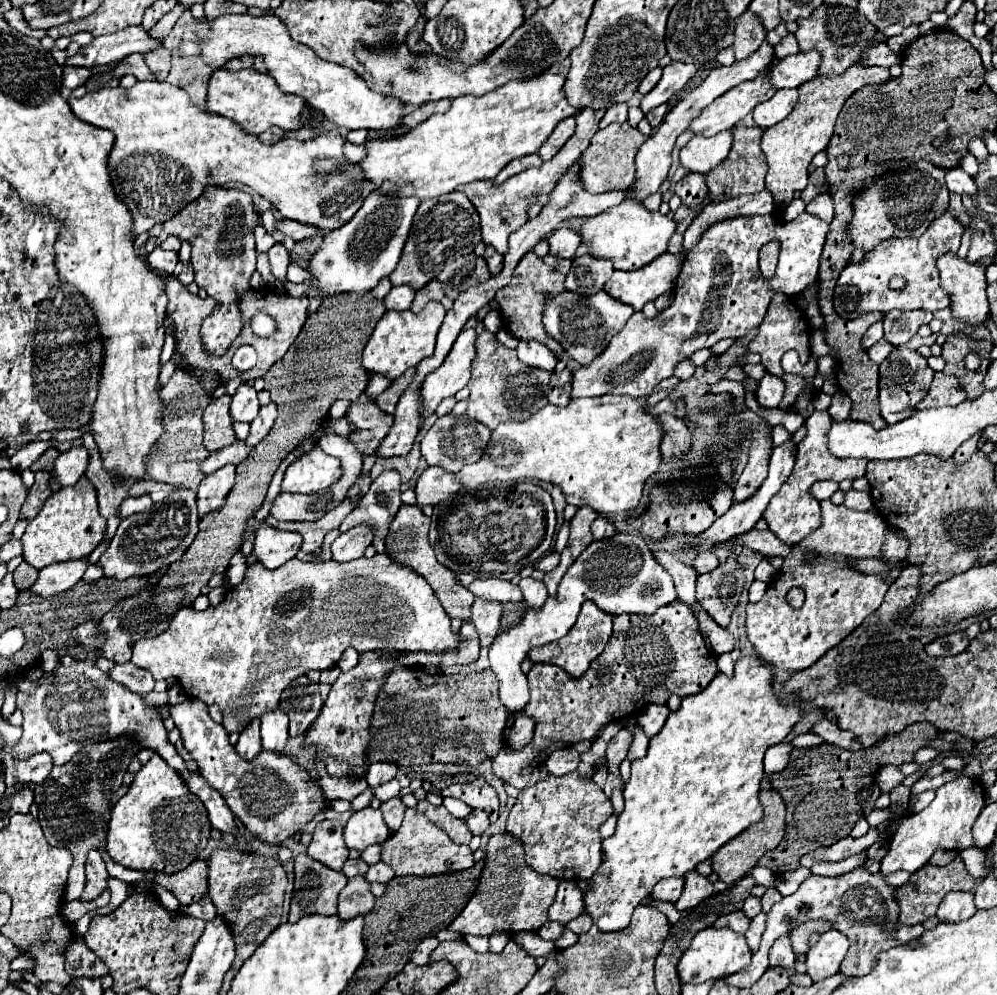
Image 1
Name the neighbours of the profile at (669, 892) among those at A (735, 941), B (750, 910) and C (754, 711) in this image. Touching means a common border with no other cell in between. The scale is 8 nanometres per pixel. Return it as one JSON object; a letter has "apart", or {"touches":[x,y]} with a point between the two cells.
{"A":"apart","B":"apart","C":{"touches":[662,879]}}

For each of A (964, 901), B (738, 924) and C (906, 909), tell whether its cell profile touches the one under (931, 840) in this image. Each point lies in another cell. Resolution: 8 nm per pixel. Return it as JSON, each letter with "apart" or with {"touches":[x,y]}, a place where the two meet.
{"A":"apart","B":"apart","C":{"touches":[920,868]}}

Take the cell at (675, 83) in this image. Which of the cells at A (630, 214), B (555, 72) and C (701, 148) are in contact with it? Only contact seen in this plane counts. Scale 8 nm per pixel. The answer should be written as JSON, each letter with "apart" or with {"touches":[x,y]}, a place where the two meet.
{"A":"apart","B":"apart","C":"apart"}

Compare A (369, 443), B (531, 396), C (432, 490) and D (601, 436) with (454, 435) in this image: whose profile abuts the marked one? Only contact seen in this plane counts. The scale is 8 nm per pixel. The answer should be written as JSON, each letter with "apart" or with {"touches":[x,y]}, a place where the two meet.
{"A":"apart","B":{"touches":[481,423]},"C":{"touches":[442,468]},"D":{"touches":[481,456]}}

